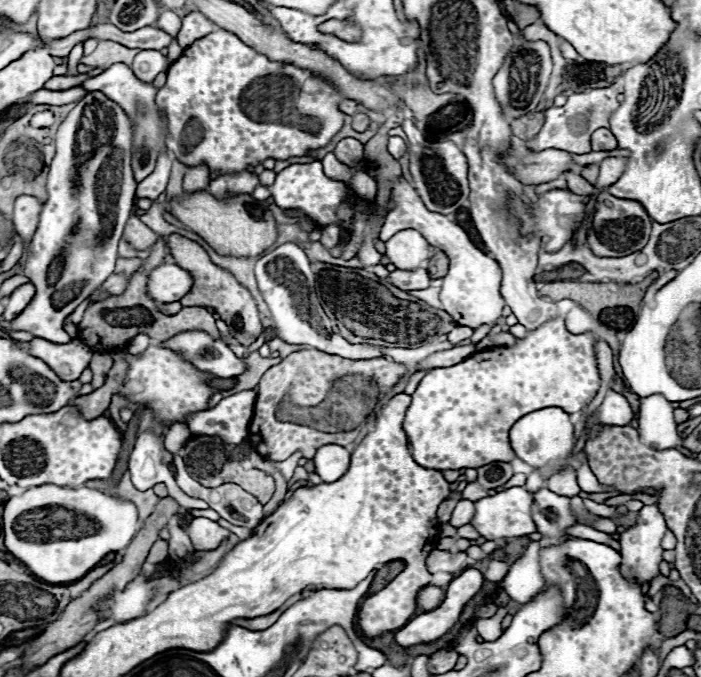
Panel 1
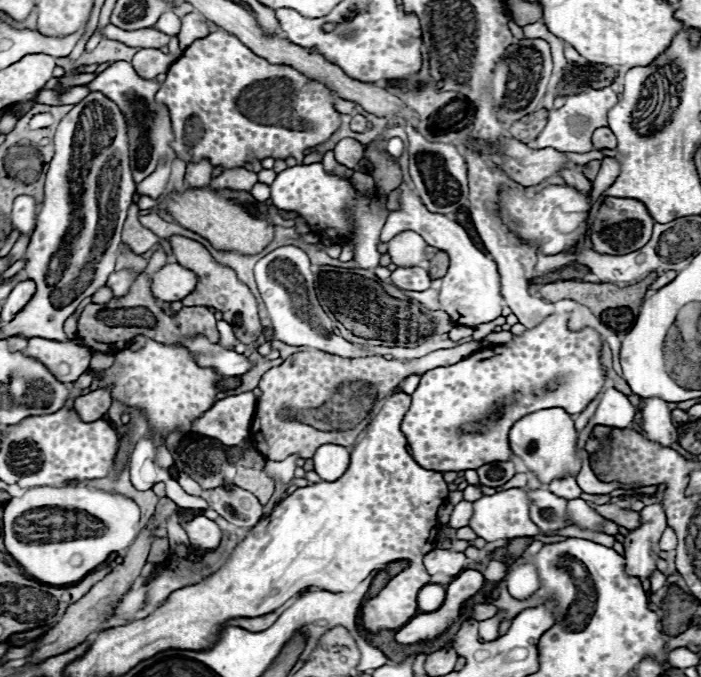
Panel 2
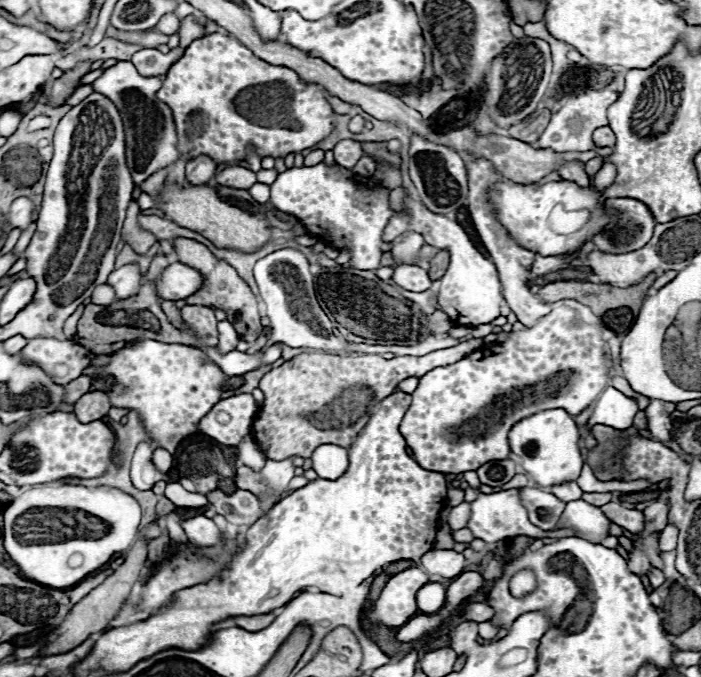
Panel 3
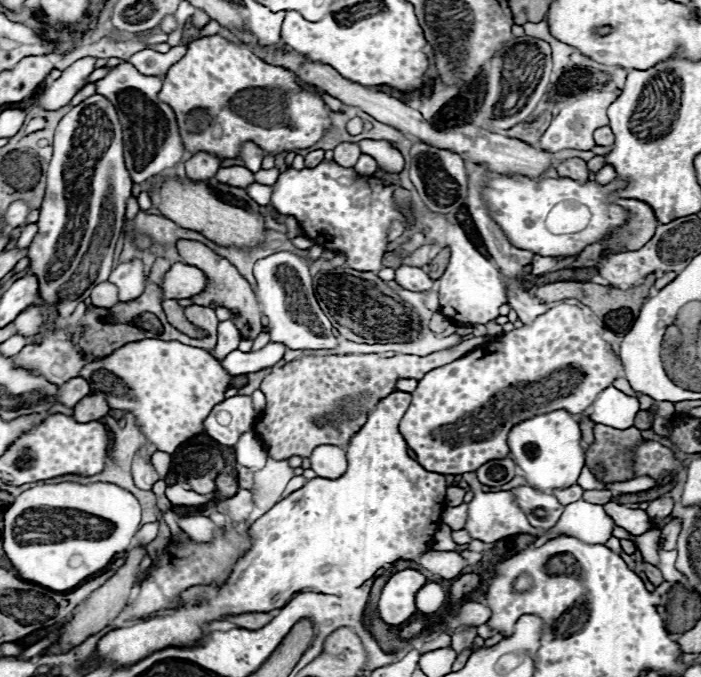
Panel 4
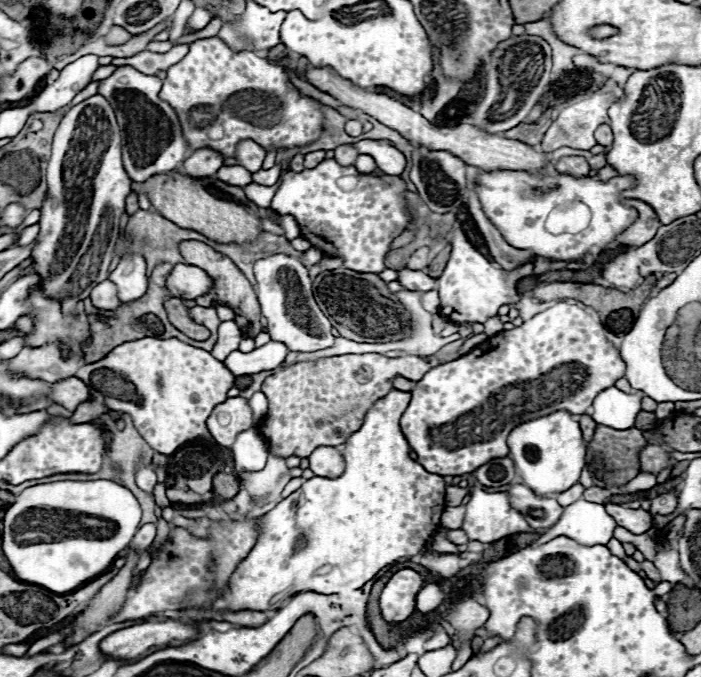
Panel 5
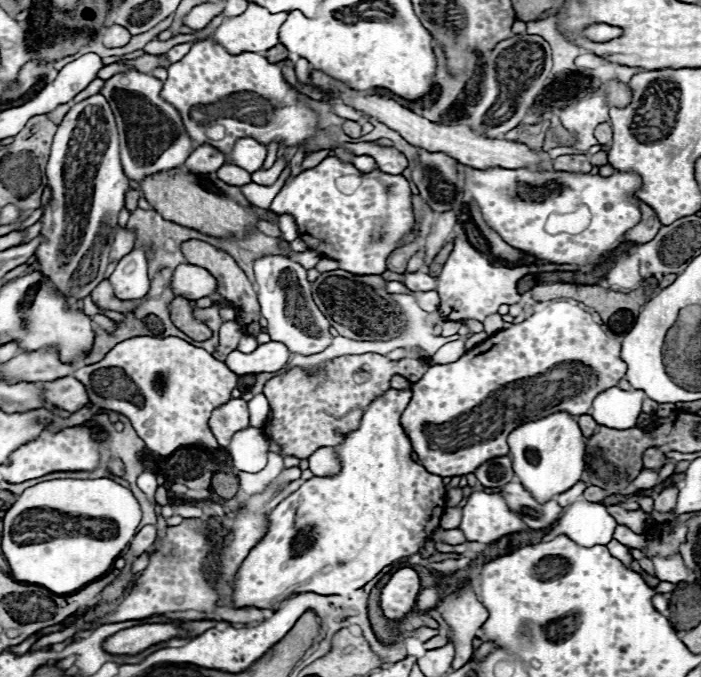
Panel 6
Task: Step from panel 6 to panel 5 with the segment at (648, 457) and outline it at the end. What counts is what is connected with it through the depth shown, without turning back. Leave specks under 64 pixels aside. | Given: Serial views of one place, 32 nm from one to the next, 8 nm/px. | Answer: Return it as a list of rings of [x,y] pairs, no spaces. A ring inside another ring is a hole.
[[[646,444],[640,450],[640,472],[660,474],[664,468],[674,468],[676,462],[672,460],[670,452],[660,444]]]

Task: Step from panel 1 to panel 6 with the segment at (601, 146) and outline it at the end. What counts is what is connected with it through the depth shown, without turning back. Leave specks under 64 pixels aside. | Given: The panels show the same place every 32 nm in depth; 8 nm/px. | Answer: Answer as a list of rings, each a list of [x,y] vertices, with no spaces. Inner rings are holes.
[[[604,122],[604,124],[600,124],[600,126],[596,128],[594,136],[596,136],[598,144],[602,144],[602,146],[610,144],[610,142],[612,142],[612,128],[610,128],[610,124],[606,124],[606,122]]]

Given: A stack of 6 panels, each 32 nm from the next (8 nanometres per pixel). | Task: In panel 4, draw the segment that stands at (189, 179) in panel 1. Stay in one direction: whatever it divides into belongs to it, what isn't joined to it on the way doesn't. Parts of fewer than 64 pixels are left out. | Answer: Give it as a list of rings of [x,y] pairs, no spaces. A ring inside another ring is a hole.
[[[198,152],[192,158],[188,158],[184,164],[186,164],[186,176],[196,182],[210,180],[220,168],[220,160],[208,152]]]

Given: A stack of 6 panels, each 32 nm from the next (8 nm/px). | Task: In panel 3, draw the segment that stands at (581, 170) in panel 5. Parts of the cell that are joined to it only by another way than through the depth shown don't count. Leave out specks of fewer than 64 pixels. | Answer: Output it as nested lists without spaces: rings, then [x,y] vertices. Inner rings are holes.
[[[564,162],[560,168],[558,168],[560,176],[564,180],[572,180],[574,184],[580,184],[580,188],[588,188],[590,186],[590,180],[584,172],[584,164],[582,162]]]

